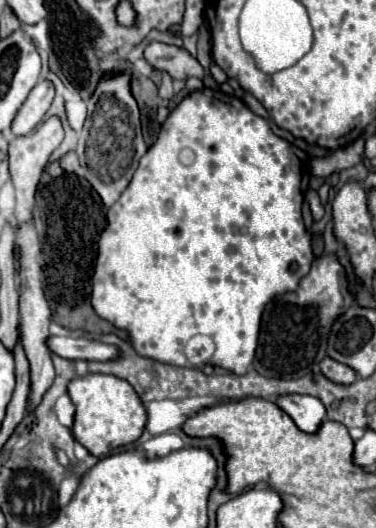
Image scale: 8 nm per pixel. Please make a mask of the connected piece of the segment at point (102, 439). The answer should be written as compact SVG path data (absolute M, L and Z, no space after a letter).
M89 373L85 377L75 377L69 383L69 397L75 403L75 437L87 447L95 457L107 455L111 449L133 443L141 437L147 421L145 407L135 393L135 389L115 375Z

